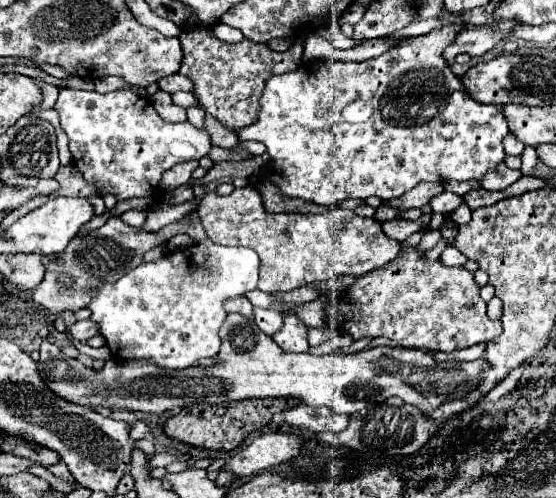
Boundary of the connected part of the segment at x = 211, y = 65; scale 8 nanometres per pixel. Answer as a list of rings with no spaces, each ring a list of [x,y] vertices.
[[[210,28],[182,30],[180,42],[184,50],[184,60],[178,74],[192,80],[192,92],[198,100],[190,92],[174,92],[172,102],[182,108],[200,104],[206,114],[214,116],[230,130],[240,130],[242,126],[252,124],[258,112],[258,98],[264,90],[264,82],[274,74],[284,74],[300,68],[304,50],[300,40],[286,52],[274,52],[266,44],[256,44],[246,38],[238,44],[226,44],[224,40],[212,36]]]

